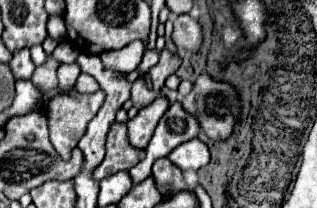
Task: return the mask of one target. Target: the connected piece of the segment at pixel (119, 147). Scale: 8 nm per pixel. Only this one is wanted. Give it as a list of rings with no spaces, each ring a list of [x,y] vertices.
[[[117,122],[111,126],[107,134],[107,154],[103,162],[93,170],[95,180],[103,180],[119,170],[131,170],[145,156],[145,150],[131,148],[127,144],[127,122]]]

